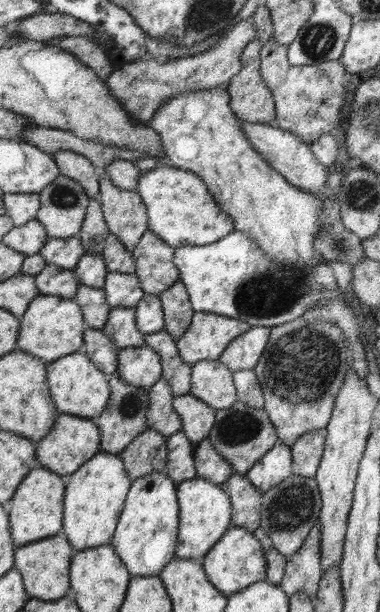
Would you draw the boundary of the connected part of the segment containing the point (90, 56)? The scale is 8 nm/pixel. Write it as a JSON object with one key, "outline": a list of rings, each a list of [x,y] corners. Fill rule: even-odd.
{"outline":[[[65,36],[55,42],[59,48],[72,53],[81,63],[93,69],[100,80],[106,81],[113,73],[113,63],[106,51],[87,36]]]}

